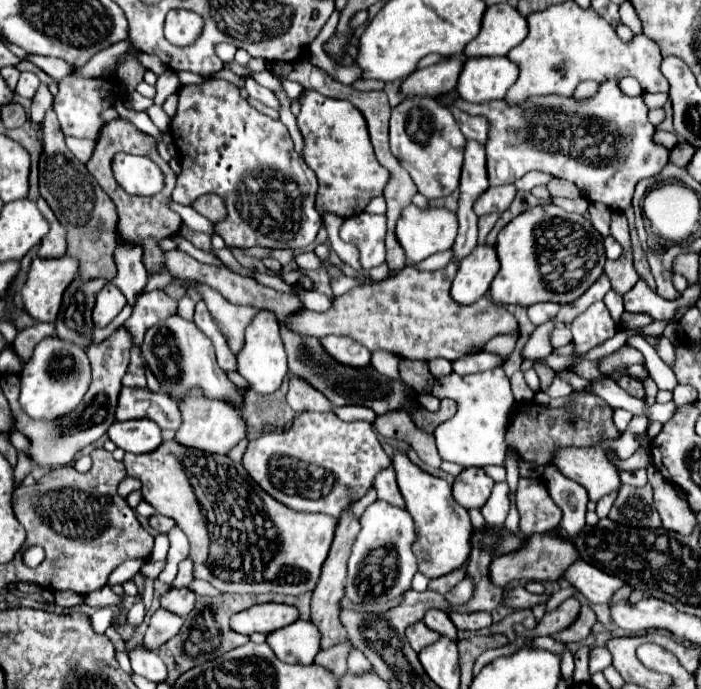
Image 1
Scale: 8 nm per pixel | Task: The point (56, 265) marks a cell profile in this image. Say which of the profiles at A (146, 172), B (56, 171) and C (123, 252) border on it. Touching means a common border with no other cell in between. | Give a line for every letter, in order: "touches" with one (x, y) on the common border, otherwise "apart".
A: apart
B: touches (76, 261)
C: apart

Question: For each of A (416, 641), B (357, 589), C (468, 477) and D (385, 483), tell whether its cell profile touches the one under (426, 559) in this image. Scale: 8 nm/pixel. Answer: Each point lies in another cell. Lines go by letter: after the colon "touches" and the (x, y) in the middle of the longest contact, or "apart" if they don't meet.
A: apart
B: touches (414, 538)
C: touches (456, 501)
D: touches (398, 485)

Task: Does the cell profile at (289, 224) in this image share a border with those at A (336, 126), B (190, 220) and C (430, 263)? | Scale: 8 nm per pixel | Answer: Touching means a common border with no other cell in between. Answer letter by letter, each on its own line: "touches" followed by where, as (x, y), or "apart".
A: touches (317, 184)
B: touches (180, 203)
C: apart

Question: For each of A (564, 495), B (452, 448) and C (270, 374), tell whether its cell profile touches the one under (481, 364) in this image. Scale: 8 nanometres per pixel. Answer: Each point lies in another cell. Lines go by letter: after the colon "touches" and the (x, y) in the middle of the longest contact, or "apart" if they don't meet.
A: apart
B: touches (474, 372)
C: apart

